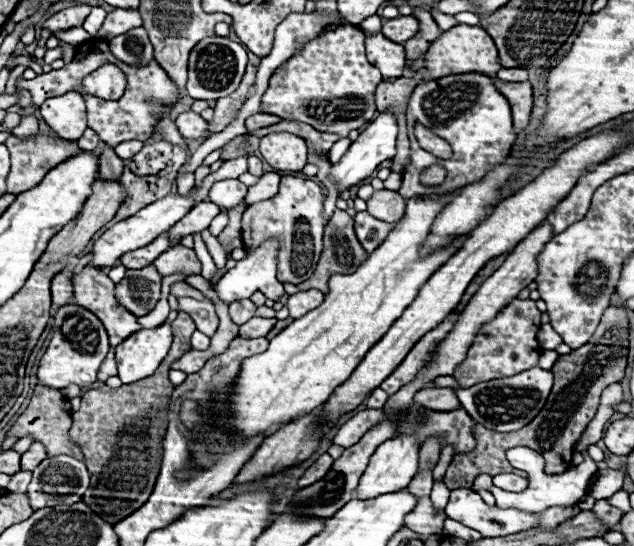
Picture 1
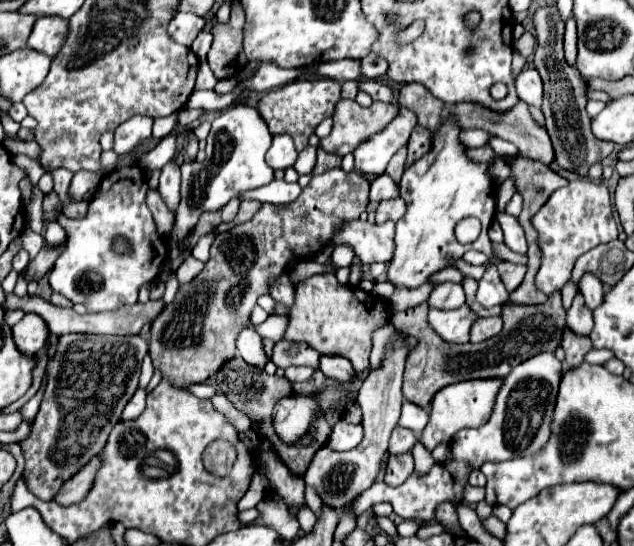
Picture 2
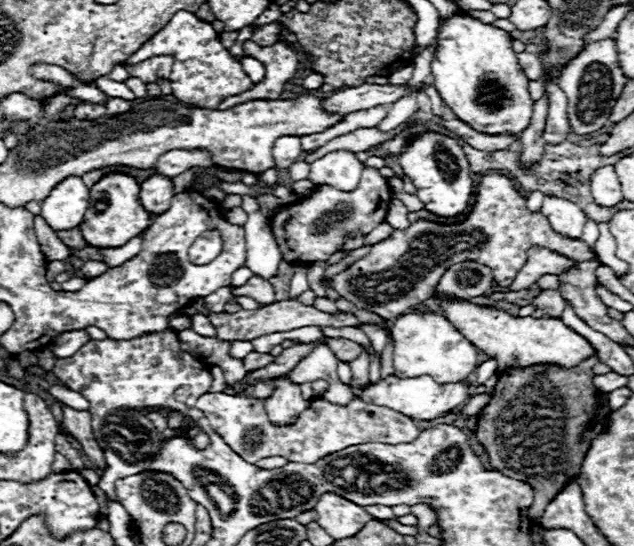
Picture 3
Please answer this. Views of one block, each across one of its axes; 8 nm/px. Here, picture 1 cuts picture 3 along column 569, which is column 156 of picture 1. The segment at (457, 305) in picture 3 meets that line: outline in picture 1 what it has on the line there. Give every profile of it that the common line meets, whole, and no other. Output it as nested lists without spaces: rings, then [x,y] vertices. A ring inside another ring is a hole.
[[[172,316],[158,328],[142,328],[116,348],[118,376],[124,384],[150,376],[172,346]]]

